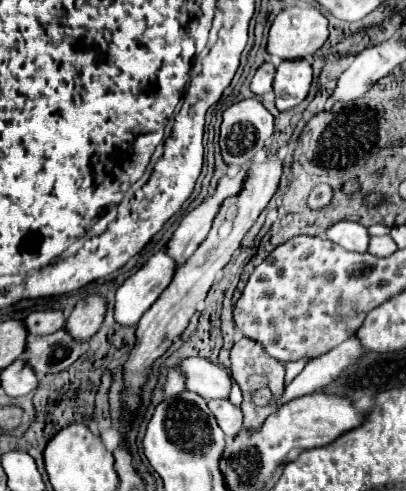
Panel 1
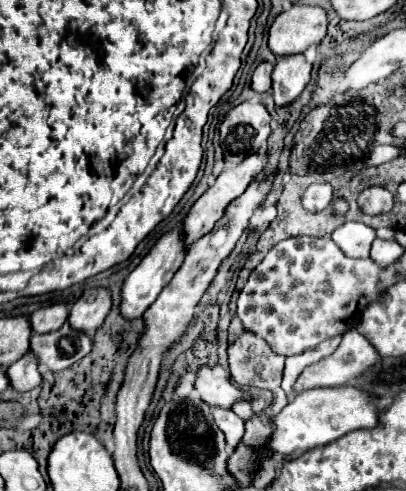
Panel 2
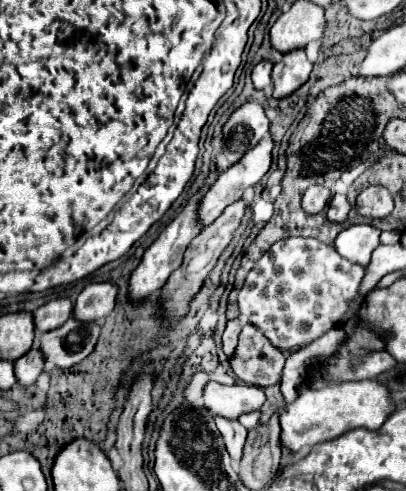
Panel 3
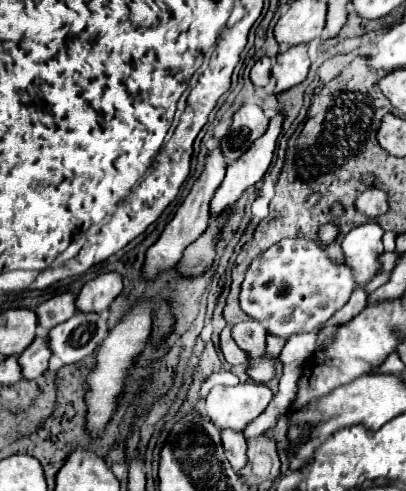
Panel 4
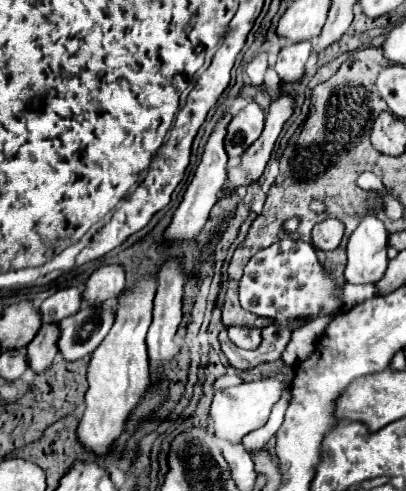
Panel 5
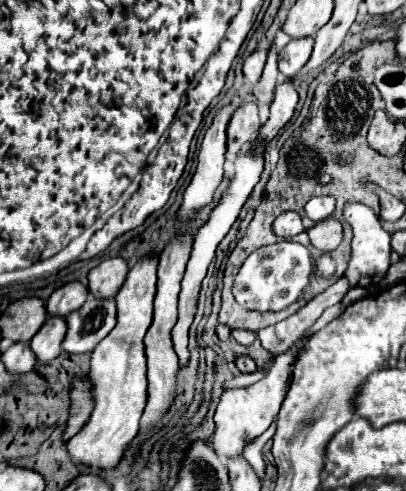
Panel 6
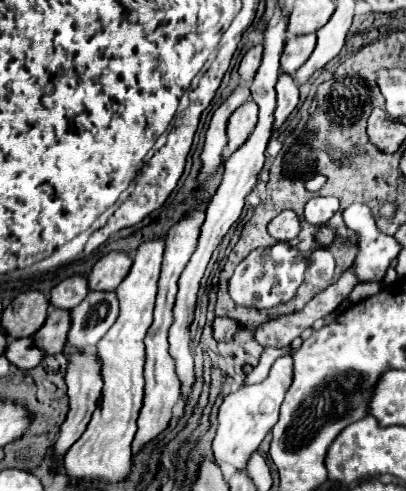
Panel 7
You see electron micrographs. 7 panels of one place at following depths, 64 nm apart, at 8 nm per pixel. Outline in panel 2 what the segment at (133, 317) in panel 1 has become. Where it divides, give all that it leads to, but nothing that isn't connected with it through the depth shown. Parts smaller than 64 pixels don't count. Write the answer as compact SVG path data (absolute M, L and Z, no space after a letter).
M180 222L170 232L166 232L148 250L148 254L142 258L142 262L128 274L128 278L122 286L122 304L120 304L120 312L122 312L124 318L132 320L136 316L142 316L148 310L148 306L158 298L162 288L172 280L174 272L180 268L180 264L184 262L184 256L186 256L186 250L182 248L182 240L184 240L184 228L182 228L182 222Z

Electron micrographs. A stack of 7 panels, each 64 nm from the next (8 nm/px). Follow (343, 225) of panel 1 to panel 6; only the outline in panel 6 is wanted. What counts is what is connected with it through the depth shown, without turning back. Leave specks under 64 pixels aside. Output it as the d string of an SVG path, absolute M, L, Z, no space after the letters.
M348 204L344 206L344 218L346 222L352 226L354 230L354 238L352 238L352 256L350 256L350 264L346 270L346 278L352 286L376 286L388 272L390 266L390 234L382 230L378 216L372 212L372 208L364 206L364 204Z

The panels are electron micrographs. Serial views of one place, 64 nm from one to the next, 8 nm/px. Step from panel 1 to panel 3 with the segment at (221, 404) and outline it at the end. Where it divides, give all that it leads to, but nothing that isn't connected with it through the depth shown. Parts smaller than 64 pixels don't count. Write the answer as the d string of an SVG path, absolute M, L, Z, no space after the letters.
M216 416L216 426L224 438L224 444L226 444L230 458L234 462L240 462L242 452L244 452L244 444L246 444L246 434L248 434L246 428L236 420L224 420L218 416Z

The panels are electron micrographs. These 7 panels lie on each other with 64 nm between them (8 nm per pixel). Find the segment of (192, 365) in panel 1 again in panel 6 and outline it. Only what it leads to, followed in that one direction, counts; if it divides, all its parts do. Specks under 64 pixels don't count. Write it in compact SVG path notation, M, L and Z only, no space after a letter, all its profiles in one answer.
M302 340L294 342L288 352L276 356L266 378L262 378L260 382L246 386L246 388L224 390L220 404L216 408L216 414L214 414L216 432L212 436L212 448L216 450L218 456L226 456L226 458L242 456L244 448L248 444L252 444L256 440L256 436L264 434L268 430L268 426L274 422L274 418L280 410L280 404L288 392L288 380L292 378L292 364L296 360L300 346L302 346Z

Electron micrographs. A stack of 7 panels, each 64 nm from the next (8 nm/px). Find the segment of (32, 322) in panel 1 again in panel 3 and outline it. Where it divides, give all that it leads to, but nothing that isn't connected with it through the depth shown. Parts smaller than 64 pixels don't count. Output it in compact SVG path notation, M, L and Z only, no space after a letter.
M56 298L34 312L34 324L38 330L48 332L62 326L72 316L72 302L70 298Z

